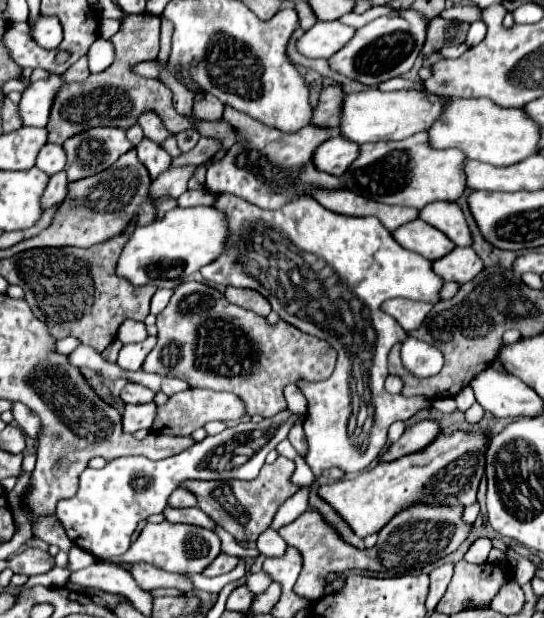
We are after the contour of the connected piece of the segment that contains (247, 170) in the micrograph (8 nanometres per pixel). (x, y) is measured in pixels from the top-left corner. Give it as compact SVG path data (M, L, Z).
M228 104L224 106L222 120L226 120L236 132L236 144L218 162L212 162L208 166L206 188L210 192L238 194L240 198L246 198L248 202L264 210L278 210L292 196L310 194L310 186L342 186L338 178L330 174L318 174L318 170L314 170L314 164L310 162L314 146L330 136L338 136L338 128L326 132L304 126L302 130L298 130L298 134L282 134Z

